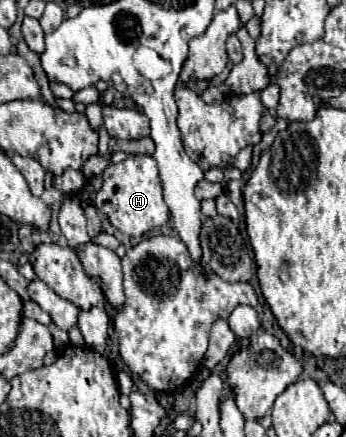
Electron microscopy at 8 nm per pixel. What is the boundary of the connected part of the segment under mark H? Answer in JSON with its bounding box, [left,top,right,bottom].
[94,155,170,237]

